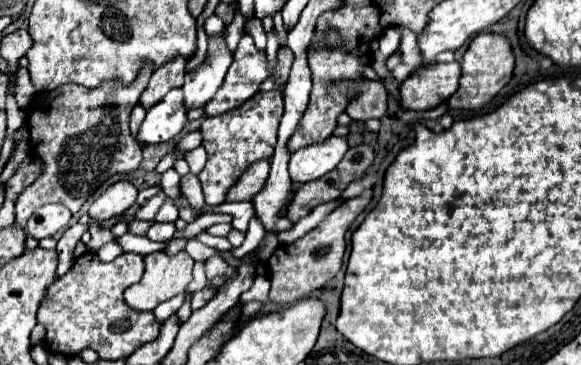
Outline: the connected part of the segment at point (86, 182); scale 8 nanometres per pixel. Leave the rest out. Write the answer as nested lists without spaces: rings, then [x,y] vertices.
[[[144,70],[132,86],[116,86],[116,82],[104,82],[96,90],[84,86],[60,86],[56,98],[48,98],[46,110],[38,108],[28,118],[32,134],[32,148],[44,158],[44,170],[40,178],[28,186],[16,200],[16,224],[26,226],[28,218],[44,204],[64,204],[72,212],[78,212],[88,196],[110,176],[128,174],[142,162],[142,146],[132,136],[128,122],[132,106],[136,106],[140,94],[148,86],[152,70]]]

